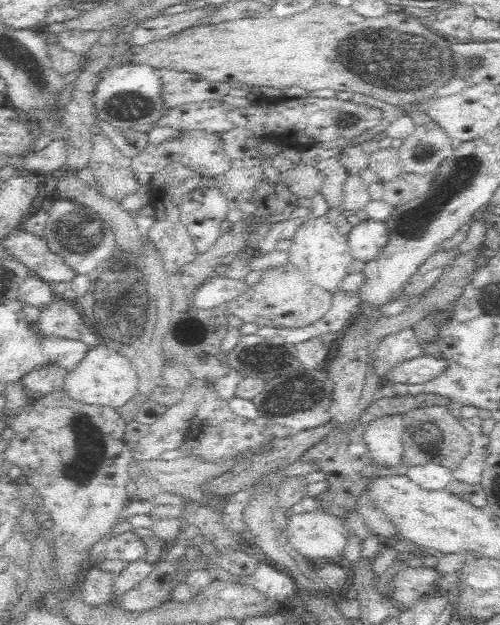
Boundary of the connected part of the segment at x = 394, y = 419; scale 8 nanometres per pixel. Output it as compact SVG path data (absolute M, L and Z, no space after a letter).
M389 414L365 424L362 439L370 452L370 459L388 467L405 464L403 460L403 439L405 414Z

